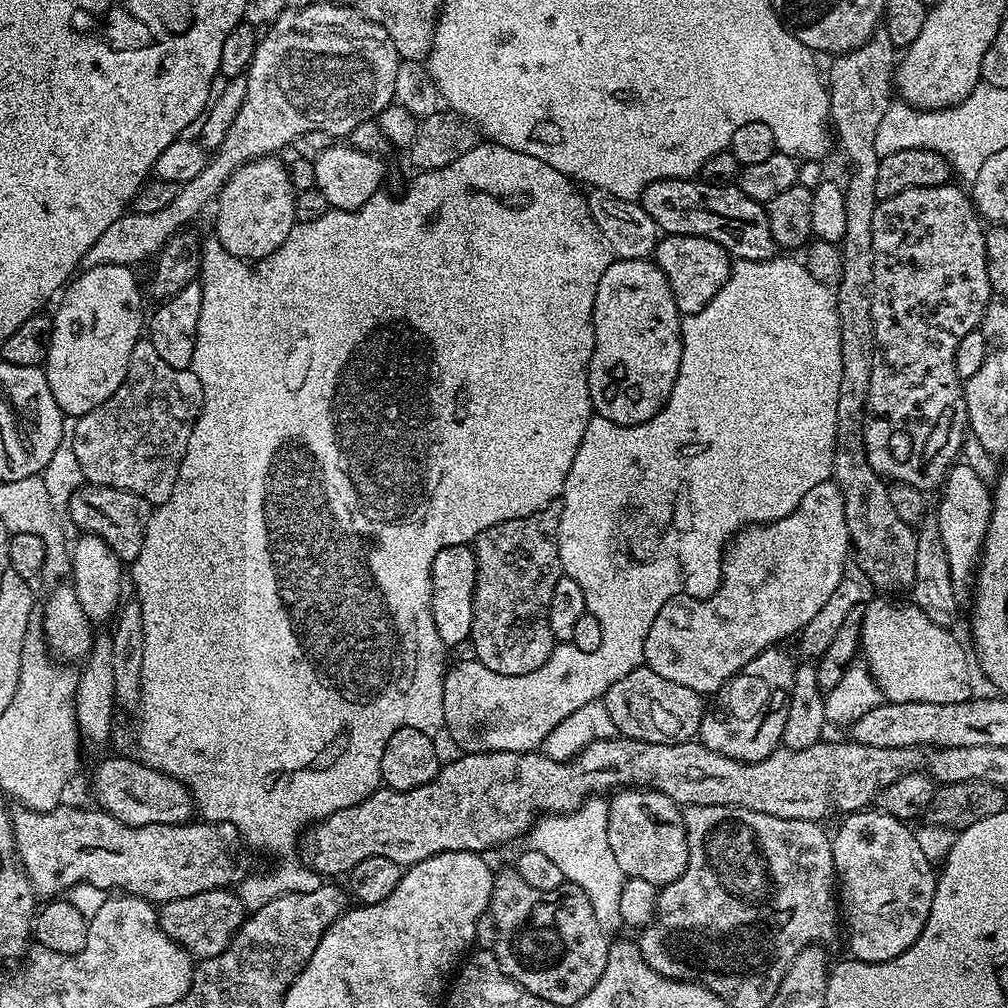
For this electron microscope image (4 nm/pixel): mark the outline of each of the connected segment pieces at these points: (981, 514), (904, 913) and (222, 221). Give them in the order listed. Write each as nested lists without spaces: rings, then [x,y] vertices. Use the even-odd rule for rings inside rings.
[[[957,462],[948,470],[944,483],[939,489],[940,506],[934,512],[934,519],[942,534],[942,546],[946,546],[946,558],[950,562],[950,578],[954,582],[957,597],[969,595],[974,584],[974,573],[984,550],[984,539],[992,517],[992,492],[986,482],[982,482],[970,466]]]
[[[879,810],[850,812],[841,820],[844,821],[841,822],[836,836],[834,832],[831,837],[832,857],[838,881],[838,904],[842,909],[843,919],[844,916],[848,919],[851,955],[857,960],[881,964],[898,958],[898,954],[914,946],[918,934],[922,934],[922,926],[926,926],[926,918],[934,902],[937,873],[926,854],[922,854],[915,831],[905,821]]]
[[[275,155],[263,156],[261,160],[252,160],[249,164],[244,164],[229,178],[215,201],[215,239],[220,241],[221,248],[225,248],[231,256],[239,260],[255,262],[274,254],[274,250],[278,250],[278,246],[282,246],[282,242],[286,242],[290,230],[297,224],[294,214],[296,192],[288,181],[288,170],[285,161],[276,159],[280,158]]]

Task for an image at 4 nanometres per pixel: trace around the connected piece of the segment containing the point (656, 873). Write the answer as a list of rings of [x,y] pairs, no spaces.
[[[621,788],[608,800],[608,837],[625,877],[663,886],[686,870],[688,843],[681,805],[653,788]]]

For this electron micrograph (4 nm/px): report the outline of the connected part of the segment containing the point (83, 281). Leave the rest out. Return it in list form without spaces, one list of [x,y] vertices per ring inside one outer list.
[[[113,264],[84,268],[63,289],[59,297],[60,305],[52,316],[52,341],[48,359],[44,361],[42,367],[50,382],[50,394],[54,394],[54,402],[58,402],[60,411],[65,417],[79,418],[90,410],[102,406],[102,402],[110,399],[114,390],[122,386],[122,378],[126,378],[130,354],[134,354],[134,346],[142,338],[146,328],[146,312],[144,316],[144,300],[140,297],[140,284],[132,272],[135,271],[129,266]]]

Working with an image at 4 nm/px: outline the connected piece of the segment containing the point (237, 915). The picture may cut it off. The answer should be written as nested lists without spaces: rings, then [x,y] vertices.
[[[211,888],[190,898],[171,900],[159,905],[160,929],[175,944],[188,951],[197,961],[209,960],[228,948],[239,928],[244,925],[246,909],[239,895],[228,888]]]

